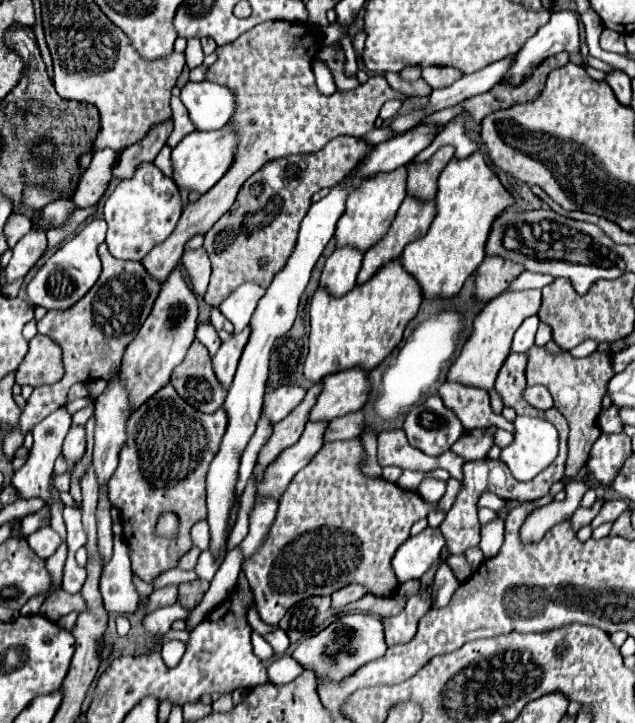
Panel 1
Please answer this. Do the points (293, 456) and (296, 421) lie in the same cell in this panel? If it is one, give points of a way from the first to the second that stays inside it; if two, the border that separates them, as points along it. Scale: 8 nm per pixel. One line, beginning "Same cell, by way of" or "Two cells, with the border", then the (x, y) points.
Two cells, with the border (265, 468), (271, 462), (274, 462), (280, 456), (280, 453), (283, 453), (288, 447), (295, 445), (300, 440), (306, 428), (306, 423), (309, 420)

